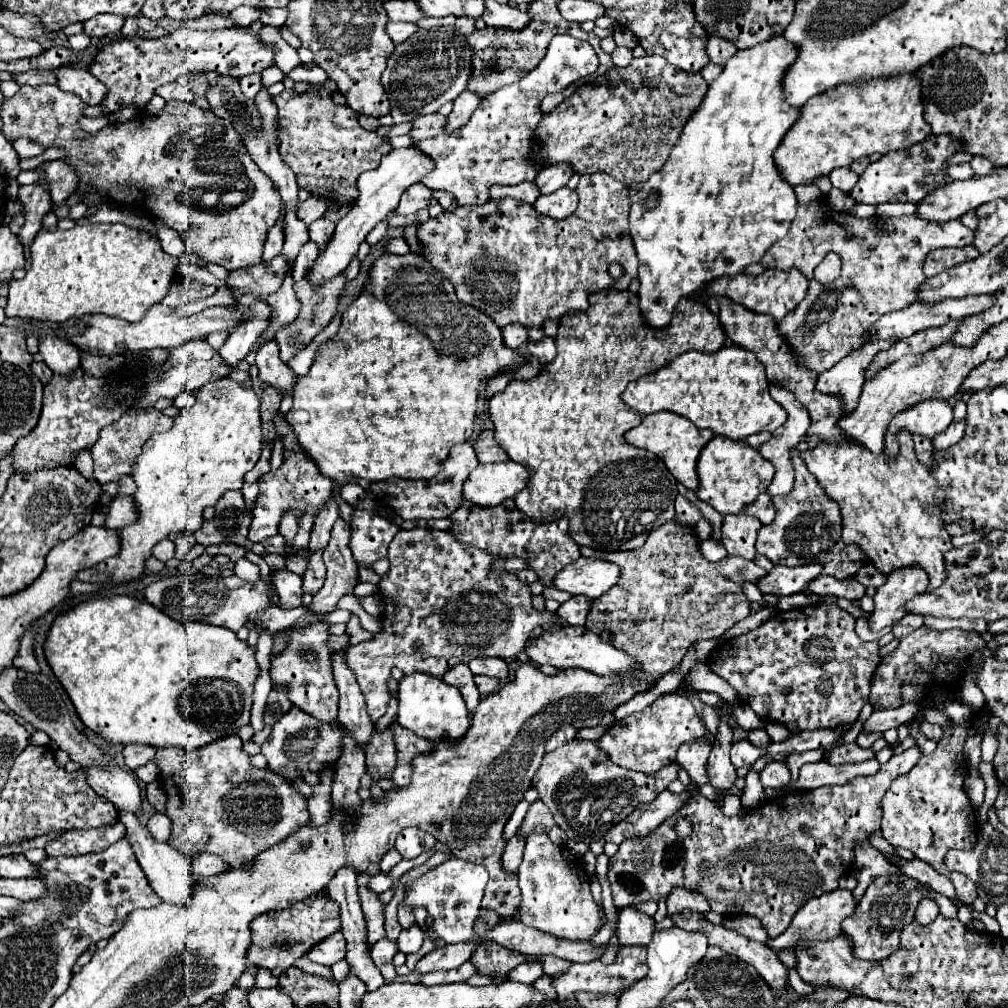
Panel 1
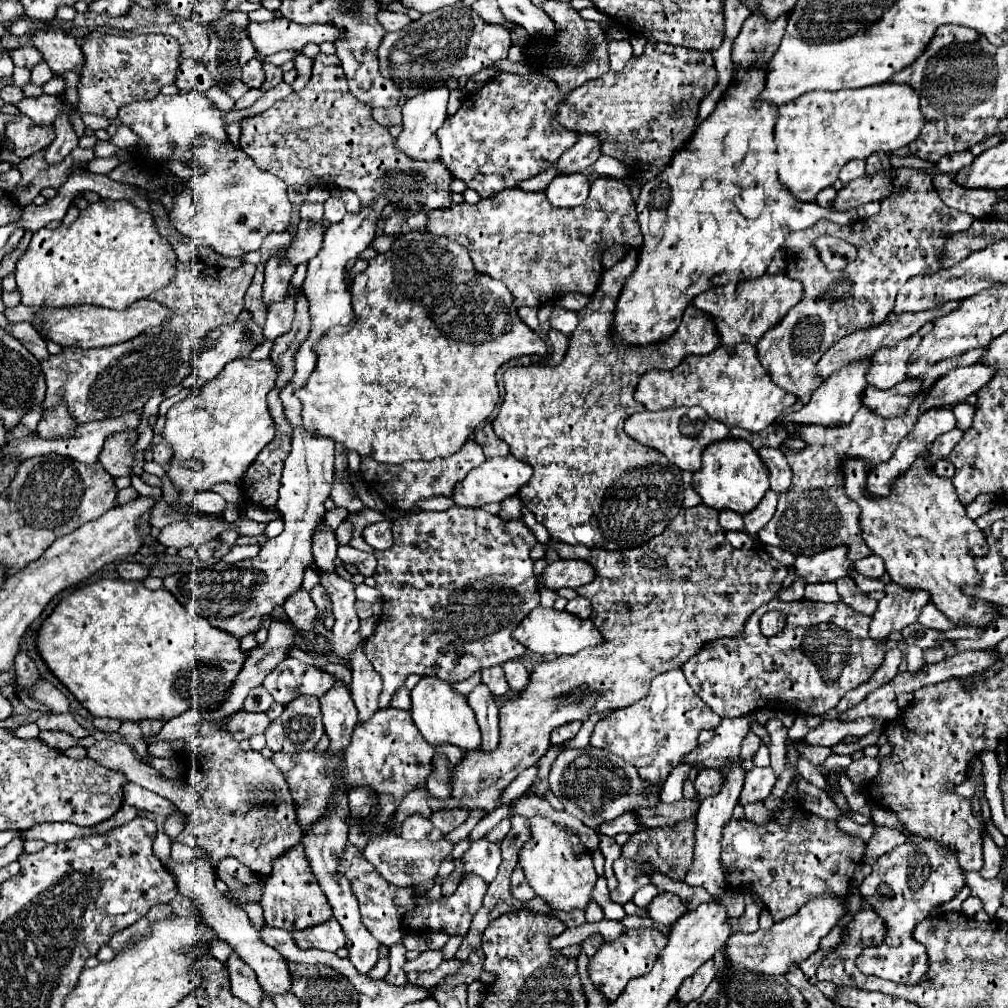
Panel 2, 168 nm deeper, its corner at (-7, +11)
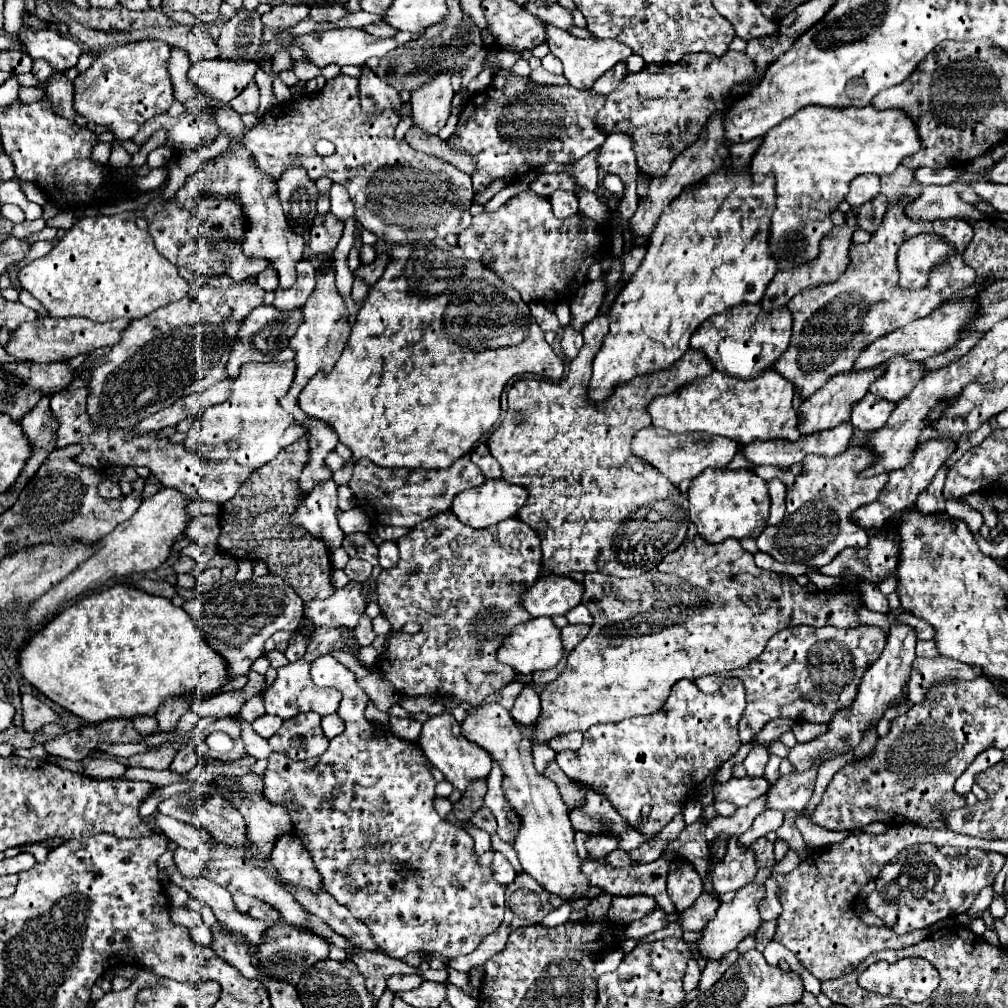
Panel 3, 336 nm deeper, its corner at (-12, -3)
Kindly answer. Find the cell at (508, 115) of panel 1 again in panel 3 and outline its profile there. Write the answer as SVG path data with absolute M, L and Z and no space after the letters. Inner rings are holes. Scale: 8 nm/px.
M494 76L492 82L520 82L520 96L508 94L506 88L498 86L470 96L454 134L446 140L450 148L476 160L476 170L472 172L476 194L490 188L496 180L514 180L548 162L572 164L604 144L606 134L594 126L594 116L604 106L604 96L572 86L538 86L520 76L508 76L508 80Z

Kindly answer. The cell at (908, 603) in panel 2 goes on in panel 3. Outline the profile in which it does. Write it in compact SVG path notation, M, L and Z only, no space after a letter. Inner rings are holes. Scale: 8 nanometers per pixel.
M890 610L888 618L892 618L892 628L888 632L888 642L884 652L880 654L880 658L866 670L866 674L862 676L860 688L858 688L858 696L856 702L850 708L844 708L840 712L836 712L836 716L830 720L830 730L826 734L822 734L820 738L806 742L806 744L796 744L790 754L788 760L794 764L796 772L804 772L812 766L812 762L818 758L818 754L822 750L832 752L832 750L848 750L858 746L858 742L862 740L862 732L870 726L870 724L878 724L878 720L882 718L882 714L888 710L888 706L898 700L902 696L902 688L904 682L908 680L910 672L912 672L912 662L916 658L914 654L914 646L918 642L914 628L904 626L902 622L898 622L898 616L902 614L902 610Z

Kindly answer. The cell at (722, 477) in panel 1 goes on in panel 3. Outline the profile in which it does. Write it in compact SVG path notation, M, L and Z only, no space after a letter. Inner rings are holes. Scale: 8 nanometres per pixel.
M748 468L704 470L700 476L696 476L696 480L692 480L692 486L688 490L688 502L690 520L696 524L698 534L710 544L722 542L726 538L742 540L760 536L770 512L768 484Z

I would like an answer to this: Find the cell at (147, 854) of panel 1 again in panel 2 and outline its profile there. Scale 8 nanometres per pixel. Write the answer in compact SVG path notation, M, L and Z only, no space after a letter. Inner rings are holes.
M197 858L193 862L185 862L185 864L179 864L175 860L169 860L165 862L165 868L175 876L175 882L177 882L177 890L181 894L185 894L193 904L195 908L201 912L203 916L203 922L207 928L211 928L217 938L221 938L223 942L231 944L231 948L235 952L239 952L239 956L255 970L257 974L257 982L263 986L263 990L271 996L277 996L277 994L287 994L291 992L291 974L287 970L287 962L285 958L271 946L267 946L261 938L259 938L259 932L253 928L253 924L249 922L249 916L233 906L217 888L215 888L215 870L211 868L211 864L203 858Z

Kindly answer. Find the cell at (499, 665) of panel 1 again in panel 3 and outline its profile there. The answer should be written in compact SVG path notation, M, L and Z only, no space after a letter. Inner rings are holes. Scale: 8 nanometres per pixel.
M528 684L528 688L524 688L524 692L520 692L510 714L522 726L534 726L536 724L536 720L540 716L540 694L532 684Z

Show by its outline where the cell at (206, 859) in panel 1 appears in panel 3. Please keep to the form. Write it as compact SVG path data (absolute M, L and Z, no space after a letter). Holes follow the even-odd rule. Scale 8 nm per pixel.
M236 892L234 904L240 912L244 912L248 916L254 916L254 918L260 918L260 920L266 920L268 924L280 920L280 912L270 908L270 904L264 904L262 900L256 900L254 896L244 896L242 892Z

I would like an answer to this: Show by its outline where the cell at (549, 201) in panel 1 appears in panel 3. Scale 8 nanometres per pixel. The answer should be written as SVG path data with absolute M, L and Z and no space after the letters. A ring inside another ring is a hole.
M558 190L550 196L550 204L552 204L552 210L558 218L568 218L568 216L578 214L578 198L574 192Z

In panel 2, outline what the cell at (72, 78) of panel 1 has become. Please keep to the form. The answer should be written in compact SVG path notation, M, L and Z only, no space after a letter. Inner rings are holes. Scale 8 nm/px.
M37 30L31 40L57 76L83 66L83 52L71 34L63 30Z

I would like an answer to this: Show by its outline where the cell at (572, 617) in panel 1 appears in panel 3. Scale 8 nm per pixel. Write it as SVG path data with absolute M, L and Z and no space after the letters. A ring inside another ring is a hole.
M566 624L562 628L562 640L564 640L566 652L570 652L576 644L580 644L588 632L590 632L588 624Z

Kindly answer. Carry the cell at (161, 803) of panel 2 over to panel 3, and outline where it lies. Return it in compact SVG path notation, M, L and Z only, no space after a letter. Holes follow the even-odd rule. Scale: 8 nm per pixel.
M156 814L156 828L166 834L168 840L176 842L178 846L182 848L190 848L194 850L196 844L202 840L202 836L206 834L202 828L196 828L196 826L190 826L186 822L180 822L176 818L170 818L170 816L164 816L164 814Z

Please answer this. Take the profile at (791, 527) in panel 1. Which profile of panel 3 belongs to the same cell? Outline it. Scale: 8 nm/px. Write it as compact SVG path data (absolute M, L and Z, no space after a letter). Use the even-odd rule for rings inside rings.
M850 446L840 456L804 456L802 472L796 482L786 490L786 516L780 524L766 528L758 536L758 548L778 562L798 562L804 566L820 568L832 562L844 548L866 548L868 532L852 520L852 512L862 504L876 500L888 482L888 476L862 478L860 472L870 468L876 452L868 446Z

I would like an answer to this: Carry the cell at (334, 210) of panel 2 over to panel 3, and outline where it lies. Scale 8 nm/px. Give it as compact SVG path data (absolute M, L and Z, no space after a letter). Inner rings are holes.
M332 186L330 202L332 202L330 212L336 214L336 218L340 218L342 222L348 220L350 216L354 216L354 202L350 200L348 192L342 186Z

